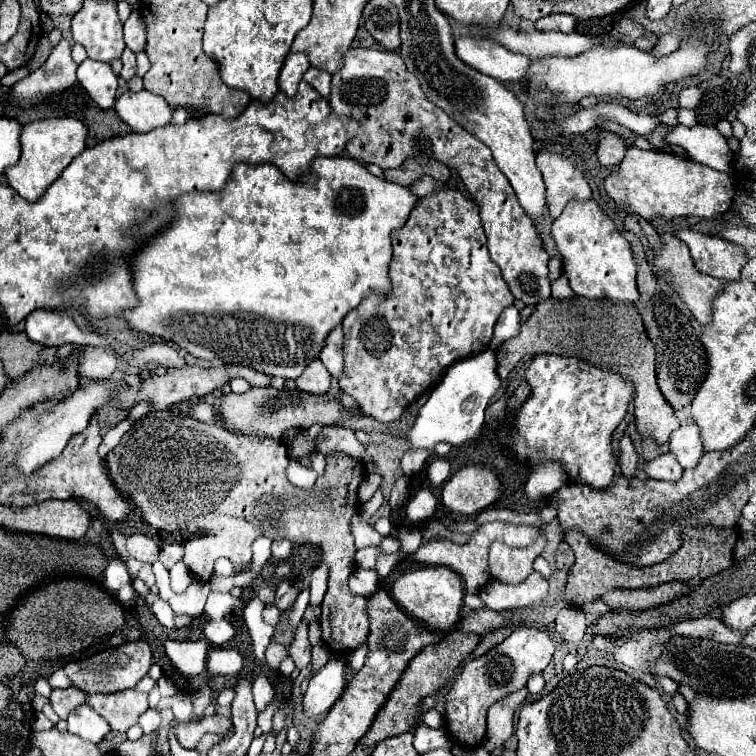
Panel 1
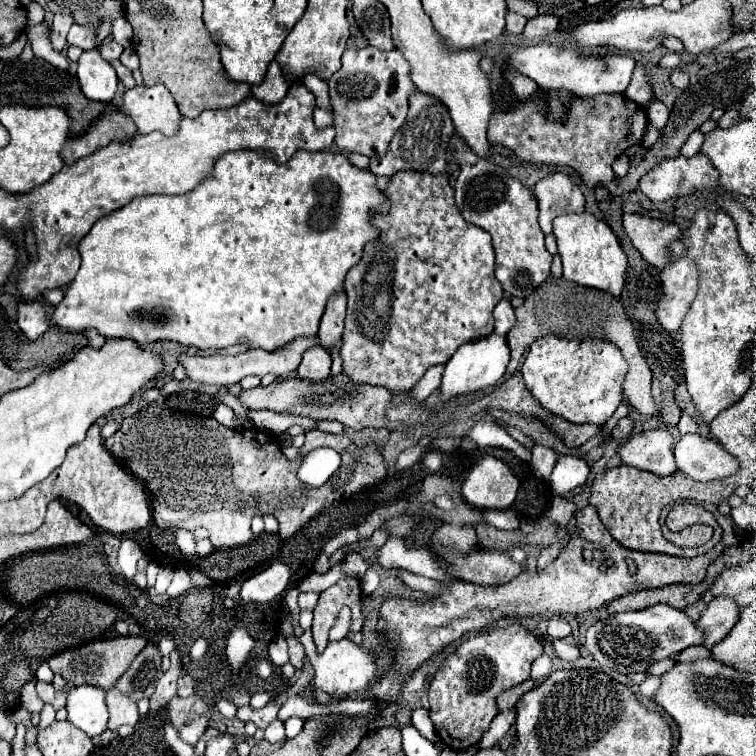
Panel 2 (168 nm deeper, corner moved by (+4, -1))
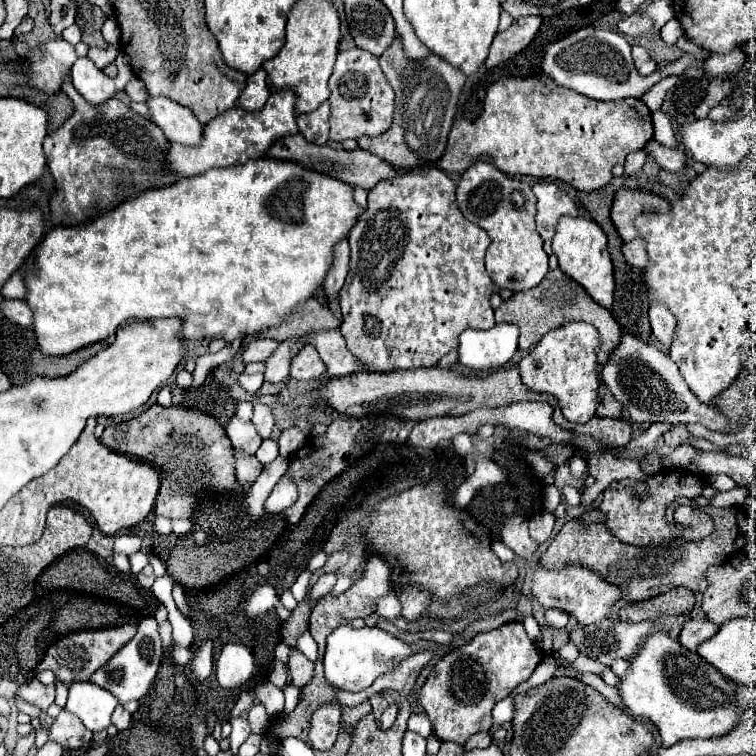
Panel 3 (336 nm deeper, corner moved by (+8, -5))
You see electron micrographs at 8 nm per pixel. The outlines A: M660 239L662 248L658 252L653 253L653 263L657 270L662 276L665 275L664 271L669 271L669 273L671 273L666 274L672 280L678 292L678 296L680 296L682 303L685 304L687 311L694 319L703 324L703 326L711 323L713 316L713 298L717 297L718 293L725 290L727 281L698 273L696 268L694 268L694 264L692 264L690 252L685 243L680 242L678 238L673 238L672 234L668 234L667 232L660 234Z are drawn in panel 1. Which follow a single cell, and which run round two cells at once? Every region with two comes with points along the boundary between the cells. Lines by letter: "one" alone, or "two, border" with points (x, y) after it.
A: one

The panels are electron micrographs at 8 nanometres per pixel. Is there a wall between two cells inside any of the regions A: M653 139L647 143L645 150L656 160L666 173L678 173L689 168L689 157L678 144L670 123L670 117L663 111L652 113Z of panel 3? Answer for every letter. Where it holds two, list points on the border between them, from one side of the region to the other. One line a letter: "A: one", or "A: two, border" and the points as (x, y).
A: two, border (653, 139), (664, 145), (680, 146)

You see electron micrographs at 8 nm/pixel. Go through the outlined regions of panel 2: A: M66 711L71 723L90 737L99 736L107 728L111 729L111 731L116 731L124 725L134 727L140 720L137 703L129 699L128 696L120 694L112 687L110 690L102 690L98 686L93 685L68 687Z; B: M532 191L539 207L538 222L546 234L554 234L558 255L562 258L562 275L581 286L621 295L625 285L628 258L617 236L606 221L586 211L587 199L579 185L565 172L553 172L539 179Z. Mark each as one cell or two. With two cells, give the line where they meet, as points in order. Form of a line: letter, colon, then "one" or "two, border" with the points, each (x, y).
A: two, border (106, 690), (105, 703), (108, 712), (108, 727)
B: two, border (585, 211), (560, 213), (552, 221), (553, 232)

